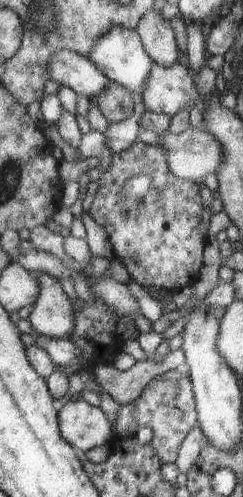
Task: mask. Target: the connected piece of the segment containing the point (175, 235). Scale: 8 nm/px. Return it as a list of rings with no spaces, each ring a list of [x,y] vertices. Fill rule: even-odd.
[[[133,142],[128,148],[114,153],[111,165],[99,180],[101,187],[91,203],[90,216],[97,225],[106,229],[113,254],[125,265],[130,281],[140,287],[157,286],[170,294],[183,293],[187,286],[194,286],[201,277],[201,269],[205,263],[205,245],[208,242],[208,235],[203,237],[203,213],[207,213],[207,205],[203,204],[203,183],[176,176],[170,169],[165,149],[143,142]],[[139,174],[149,176],[153,181],[153,188],[143,199],[123,197],[124,182]]]

